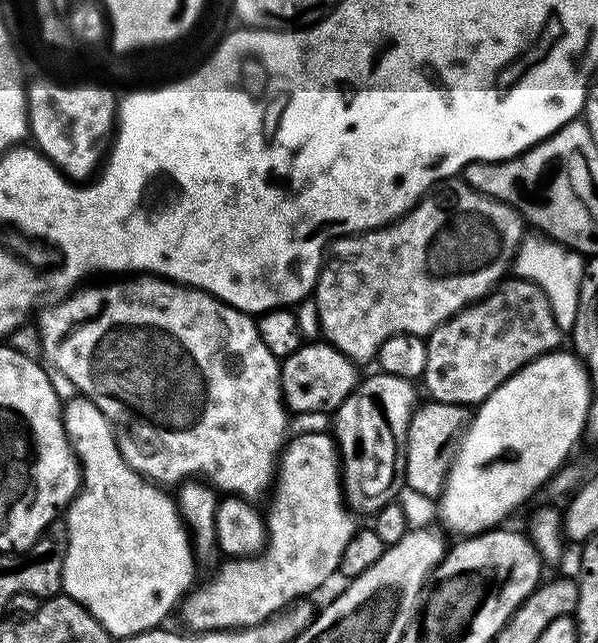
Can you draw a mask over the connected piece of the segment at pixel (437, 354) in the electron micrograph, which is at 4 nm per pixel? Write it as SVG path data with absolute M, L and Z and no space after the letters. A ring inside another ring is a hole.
M505 278L475 304L468 305L442 322L426 337L426 370L422 385L429 392L427 395L438 402L478 406L518 370L535 365L539 356L557 351L561 347L560 339L562 333L558 322L554 322L550 298L546 298L546 294L542 294L542 290L534 282Z

